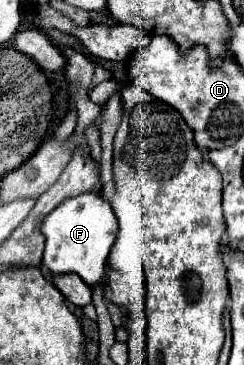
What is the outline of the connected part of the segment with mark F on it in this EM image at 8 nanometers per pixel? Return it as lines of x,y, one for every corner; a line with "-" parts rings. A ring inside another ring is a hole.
90,191
72,199
64,199
44,217
40,225
40,233
44,235
42,263
52,275
76,273
84,283
96,285
106,275
106,257
116,239
116,231
118,225
112,207
100,193

